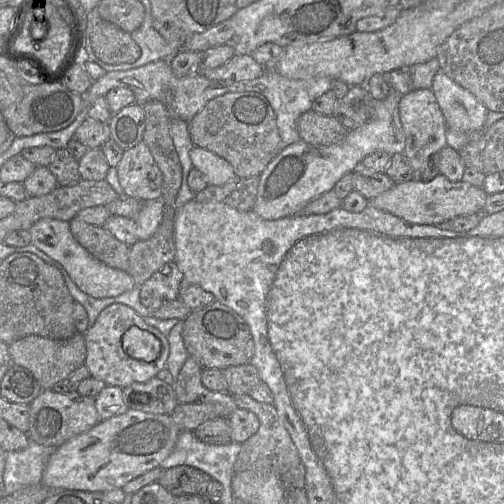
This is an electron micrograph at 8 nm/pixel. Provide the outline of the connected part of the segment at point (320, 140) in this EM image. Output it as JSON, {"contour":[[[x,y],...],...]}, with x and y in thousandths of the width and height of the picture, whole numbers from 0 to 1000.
{"contour":[[[619,216],[591,234],[589,256],[595,274],[619,288],[669,284],[692,262],[661,228],[639,228]]]}

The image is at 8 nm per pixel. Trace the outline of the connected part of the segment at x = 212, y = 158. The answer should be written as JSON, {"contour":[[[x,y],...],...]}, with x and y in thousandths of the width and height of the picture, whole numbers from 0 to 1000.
{"contour":[[[385,288],[377,300],[377,313],[383,333],[407,349],[413,367],[440,367],[468,355],[460,327],[411,296]]]}

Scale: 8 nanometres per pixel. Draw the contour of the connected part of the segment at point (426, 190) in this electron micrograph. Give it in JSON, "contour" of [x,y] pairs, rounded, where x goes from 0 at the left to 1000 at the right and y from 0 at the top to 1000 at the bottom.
{"contour":[[[869,343],[853,357],[821,351],[784,363],[772,377],[732,397],[732,407],[774,421],[813,442],[869,444],[909,429],[956,421],[968,385],[956,371],[913,359],[895,359]]]}

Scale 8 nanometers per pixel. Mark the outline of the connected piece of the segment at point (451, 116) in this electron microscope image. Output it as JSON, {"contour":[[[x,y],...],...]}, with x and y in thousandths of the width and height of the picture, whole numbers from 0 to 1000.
{"contour":[[[877,137],[863,147],[857,173],[887,254],[919,264],[952,256],[968,216],[933,181],[919,175]]]}

